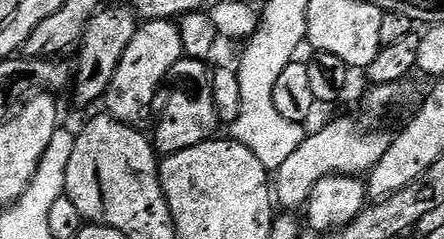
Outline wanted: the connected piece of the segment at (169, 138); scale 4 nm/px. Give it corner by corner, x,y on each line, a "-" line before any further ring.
182,60
179,68
176,70
175,77
181,80
181,89
185,93
177,93
169,101
169,106
161,113
161,122
157,125
157,141
155,137
155,149
158,154
168,155
178,153
187,147
195,147
199,143
210,140
214,136
213,133
219,129
217,119
217,108
215,107
215,99
213,98
213,79
211,69
204,61

